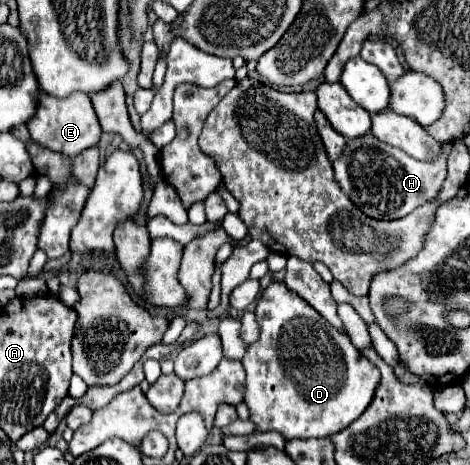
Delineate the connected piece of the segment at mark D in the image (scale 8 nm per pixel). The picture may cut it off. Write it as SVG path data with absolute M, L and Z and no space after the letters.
M273 280L263 290L255 314L261 326L261 334L259 340L249 346L241 362L247 372L245 404L249 406L249 420L255 424L257 432L275 430L283 434L285 440L325 438L329 434L341 432L365 412L375 396L381 374L377 366L359 354L345 332L333 328L299 294L289 290L285 282L277 280Z

